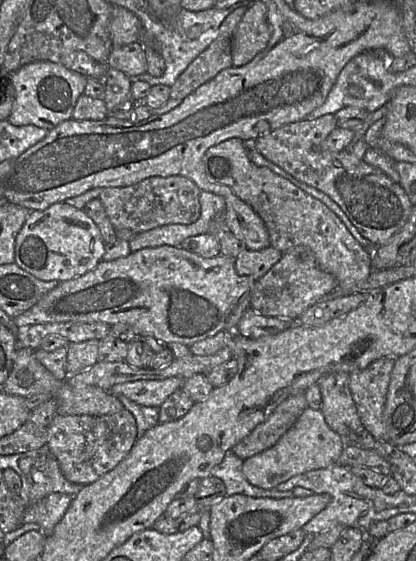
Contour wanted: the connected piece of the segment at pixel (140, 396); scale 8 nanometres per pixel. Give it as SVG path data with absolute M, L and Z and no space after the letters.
M169 377L160 380L136 380L110 388L114 396L123 395L139 406L159 407L173 392L181 388L183 379Z

